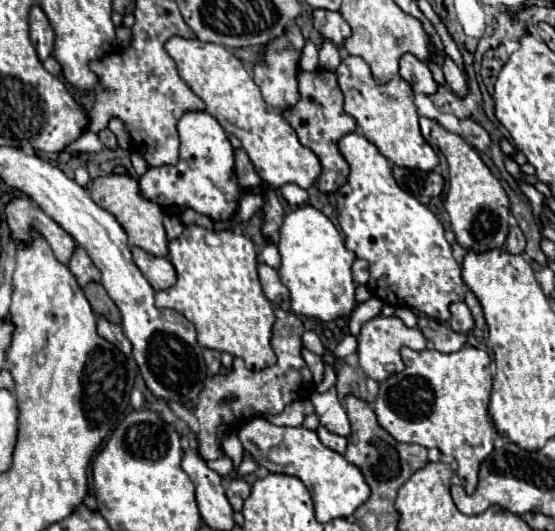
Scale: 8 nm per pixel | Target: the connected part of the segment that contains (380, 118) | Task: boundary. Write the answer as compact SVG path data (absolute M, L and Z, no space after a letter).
M344 57L336 69L338 85L344 93L344 111L358 123L360 133L394 165L408 169L432 171L438 165L438 155L424 141L418 127L418 111L414 105L414 91L400 75L386 85L378 85L372 79L370 67L362 57Z

